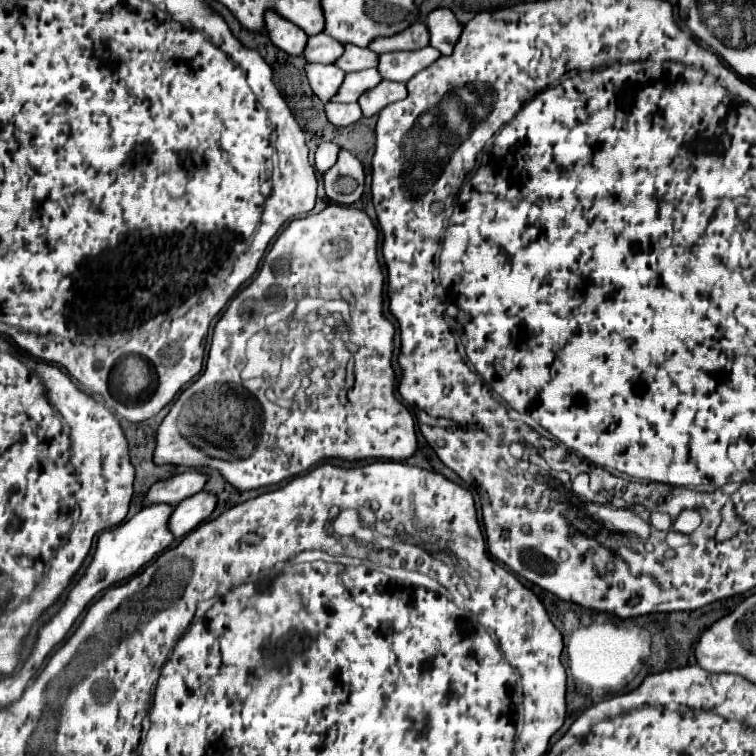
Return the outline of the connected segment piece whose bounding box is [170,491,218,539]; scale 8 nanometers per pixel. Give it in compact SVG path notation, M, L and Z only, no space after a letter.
M200 491L188 499L184 499L170 517L170 531L174 537L182 539L190 531L194 531L200 523L204 523L218 505L218 497L214 493Z

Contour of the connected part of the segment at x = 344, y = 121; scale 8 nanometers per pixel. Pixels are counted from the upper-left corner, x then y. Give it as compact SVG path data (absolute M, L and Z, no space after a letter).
M326 103L328 121L336 127L348 127L362 117L362 109L358 103Z

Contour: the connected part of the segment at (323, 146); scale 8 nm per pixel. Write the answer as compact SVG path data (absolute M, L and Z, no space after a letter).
M320 143L318 149L316 149L316 155L314 155L316 169L320 173L328 171L338 161L338 151L340 151L340 147L334 145L334 143Z

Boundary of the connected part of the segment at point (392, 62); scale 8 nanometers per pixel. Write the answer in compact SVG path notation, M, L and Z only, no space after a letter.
M430 45L426 49L418 49L418 51L384 53L384 55L380 55L378 71L380 71L382 79L406 83L418 71L426 69L428 65L432 65L438 57L440 57L440 53Z

